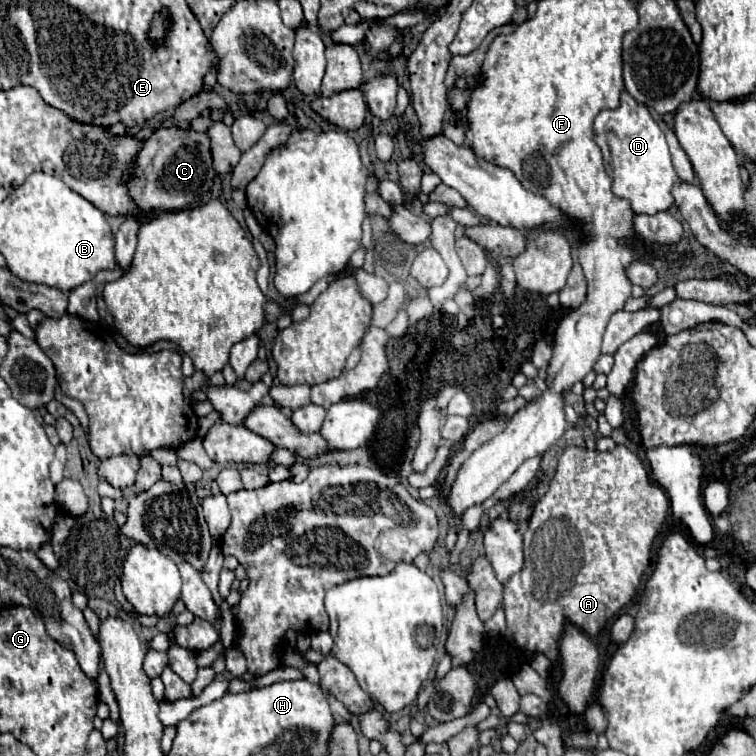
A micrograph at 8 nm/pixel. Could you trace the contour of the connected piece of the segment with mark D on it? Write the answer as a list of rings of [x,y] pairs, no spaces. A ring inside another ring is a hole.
[[[627,91],[621,93],[621,105],[617,109],[601,111],[595,117],[595,143],[603,151],[605,169],[613,179],[613,193],[629,199],[635,213],[653,215],[673,205],[671,187],[679,177],[673,169],[665,135],[649,109],[637,103]]]

